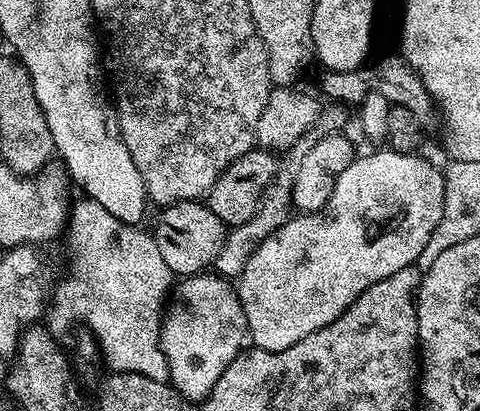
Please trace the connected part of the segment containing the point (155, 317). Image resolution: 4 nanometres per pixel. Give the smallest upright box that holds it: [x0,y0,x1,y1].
[44,196,176,382]

